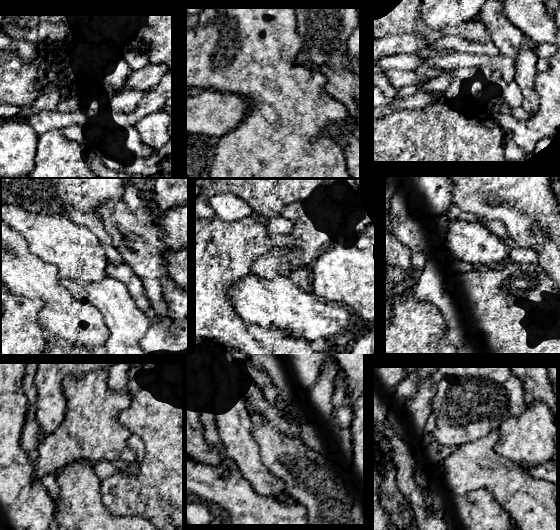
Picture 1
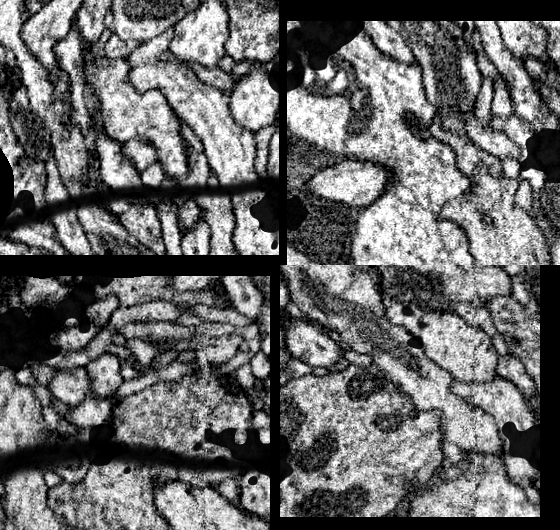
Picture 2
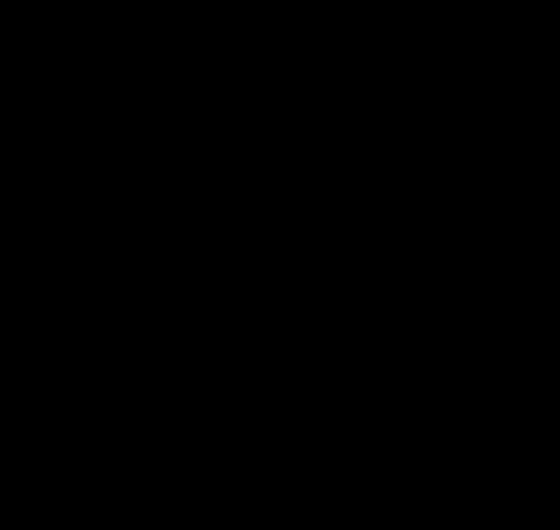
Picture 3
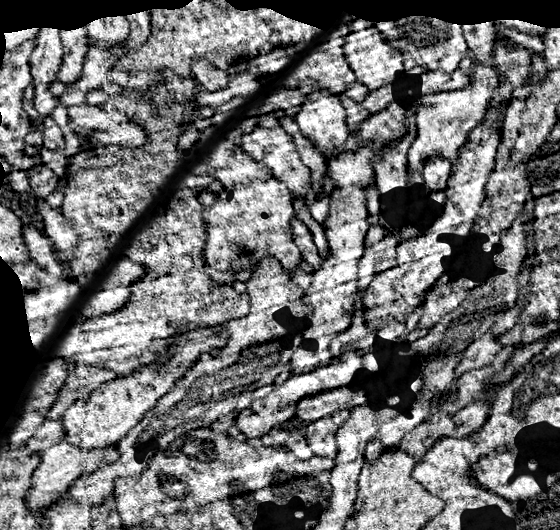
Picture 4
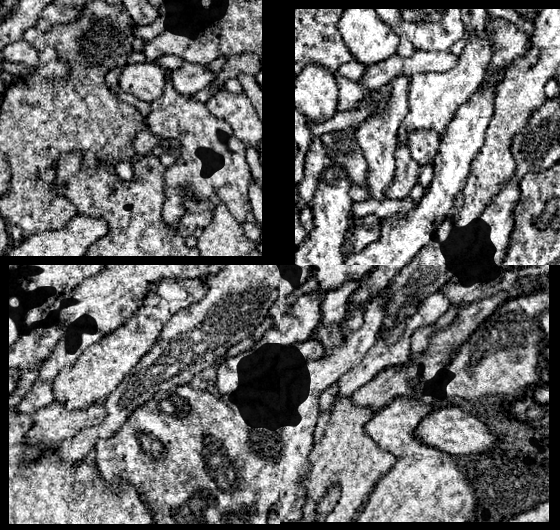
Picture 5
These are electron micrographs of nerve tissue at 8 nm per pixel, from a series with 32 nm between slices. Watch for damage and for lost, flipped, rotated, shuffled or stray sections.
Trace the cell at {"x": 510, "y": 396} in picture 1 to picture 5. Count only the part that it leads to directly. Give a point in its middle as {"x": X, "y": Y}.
{"x": 429, "y": 16}

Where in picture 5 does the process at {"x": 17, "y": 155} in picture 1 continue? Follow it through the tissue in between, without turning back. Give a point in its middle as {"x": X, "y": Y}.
{"x": 314, "y": 92}

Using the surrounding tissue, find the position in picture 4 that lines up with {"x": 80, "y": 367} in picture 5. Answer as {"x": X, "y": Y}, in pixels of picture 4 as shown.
{"x": 94, "y": 405}

